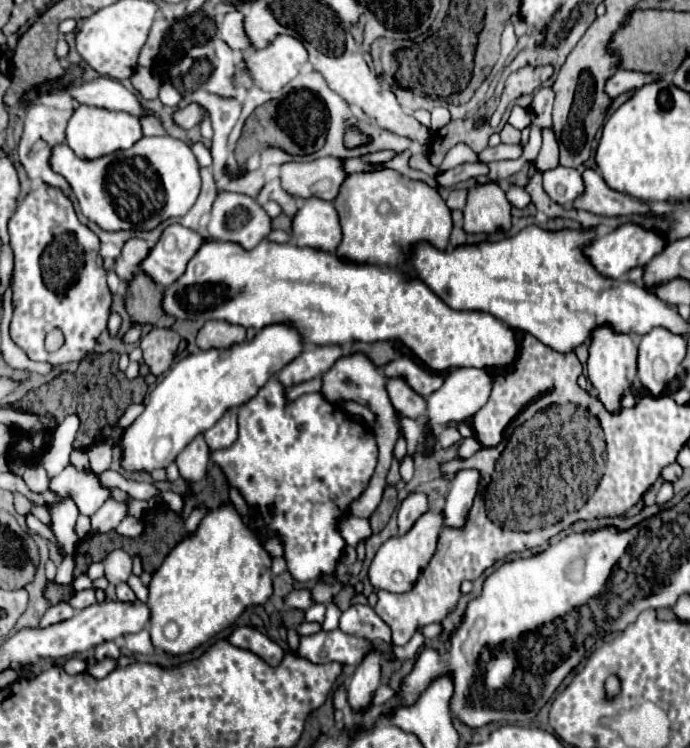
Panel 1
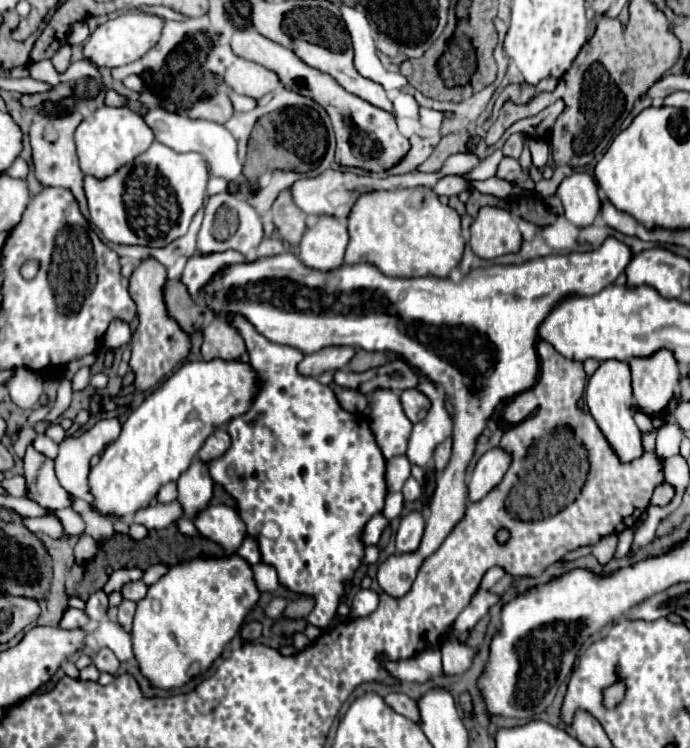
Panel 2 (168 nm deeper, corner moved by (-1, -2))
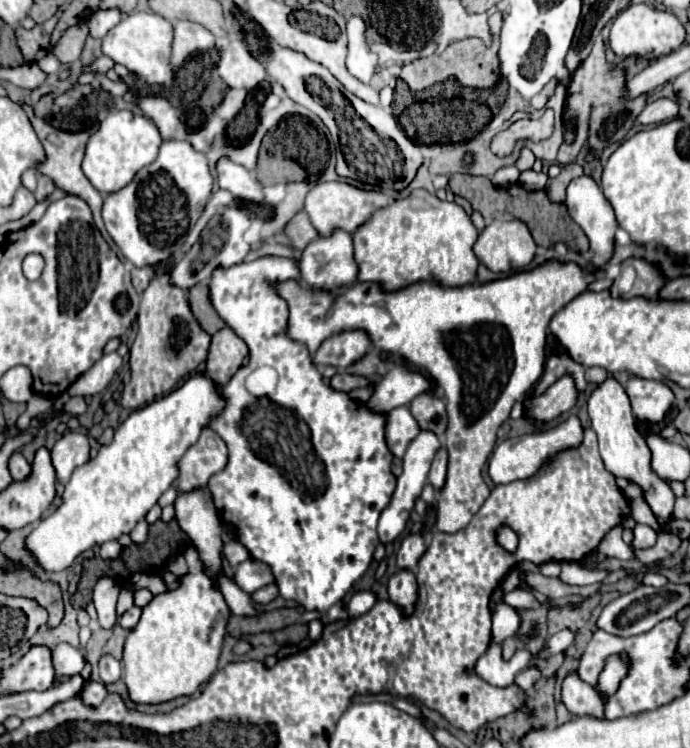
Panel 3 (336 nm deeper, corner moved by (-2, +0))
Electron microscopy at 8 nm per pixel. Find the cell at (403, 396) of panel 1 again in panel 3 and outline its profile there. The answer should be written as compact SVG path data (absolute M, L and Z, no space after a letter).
M422 393L410 403L410 411L412 411L412 417L420 423L422 429L434 431L438 437L444 435L446 423L448 423L444 401L432 397L430 393Z

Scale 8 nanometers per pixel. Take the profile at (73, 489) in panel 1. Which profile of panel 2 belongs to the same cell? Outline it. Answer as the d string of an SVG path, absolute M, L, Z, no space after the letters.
M29 445L23 461L27 481L25 497L47 509L69 507L69 493L57 483L57 475L53 471L53 459L37 453L33 445Z

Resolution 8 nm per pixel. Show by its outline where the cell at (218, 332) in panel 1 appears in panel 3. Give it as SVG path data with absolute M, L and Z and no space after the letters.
M224 327L212 335L206 359L206 373L220 387L224 387L230 381L230 377L240 369L246 355L248 355L246 343L230 327Z

